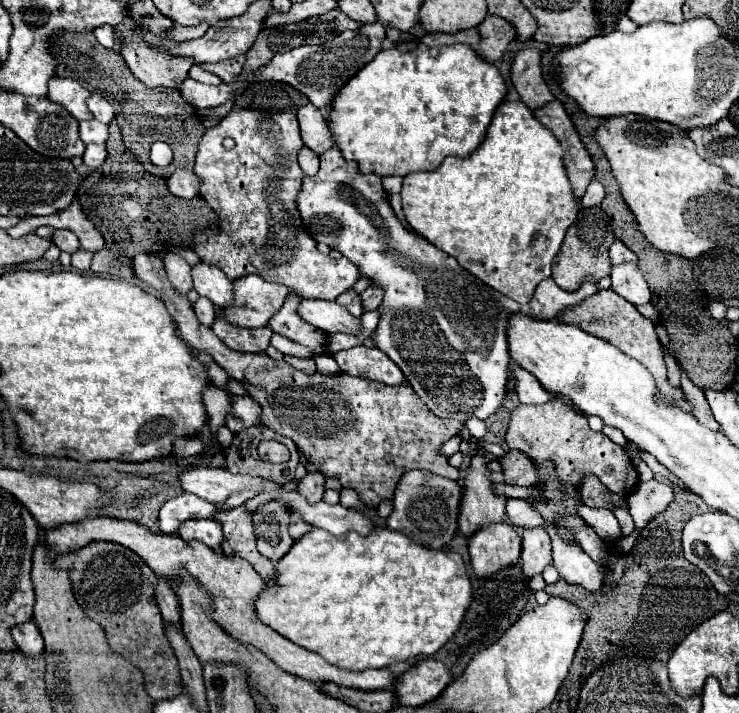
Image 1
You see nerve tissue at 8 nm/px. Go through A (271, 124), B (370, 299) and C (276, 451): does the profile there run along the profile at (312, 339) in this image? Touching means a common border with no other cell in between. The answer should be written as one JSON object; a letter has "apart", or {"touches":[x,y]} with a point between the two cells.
{"A":{"touches":[304,319]},"B":"apart","C":"apart"}

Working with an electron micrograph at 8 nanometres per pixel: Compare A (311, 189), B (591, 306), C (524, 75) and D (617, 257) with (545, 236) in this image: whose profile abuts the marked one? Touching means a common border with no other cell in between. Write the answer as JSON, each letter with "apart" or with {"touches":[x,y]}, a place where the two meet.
{"A":{"touches":[460,264]},"B":"apart","C":{"touches":[526,105]},"D":"apart"}

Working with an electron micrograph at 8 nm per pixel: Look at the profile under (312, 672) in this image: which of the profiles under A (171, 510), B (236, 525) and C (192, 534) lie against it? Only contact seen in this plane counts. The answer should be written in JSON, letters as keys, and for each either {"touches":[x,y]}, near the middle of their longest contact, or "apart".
{"A":{"touches":[166,534]},"B":{"touches":[248,563]},"C":{"touches":[199,542]}}

